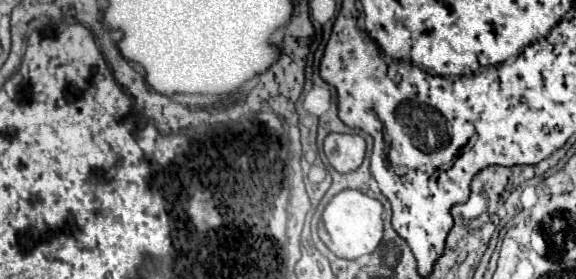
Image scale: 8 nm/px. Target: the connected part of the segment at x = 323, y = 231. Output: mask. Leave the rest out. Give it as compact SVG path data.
M344 189L332 197L322 213L322 221L318 225L318 235L324 245L338 257L358 259L362 255L372 253L382 241L382 203L378 199L368 197L356 189Z

